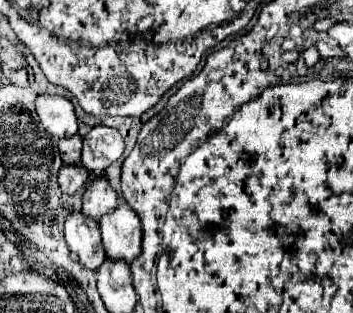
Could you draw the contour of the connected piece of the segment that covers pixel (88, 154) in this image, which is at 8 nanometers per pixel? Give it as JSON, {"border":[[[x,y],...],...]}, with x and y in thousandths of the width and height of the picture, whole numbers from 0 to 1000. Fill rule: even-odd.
{"border":[[[269,403],[235,441],[229,524],[269,556],[292,556],[309,524],[320,524],[348,492],[348,441],[326,409]]]}

